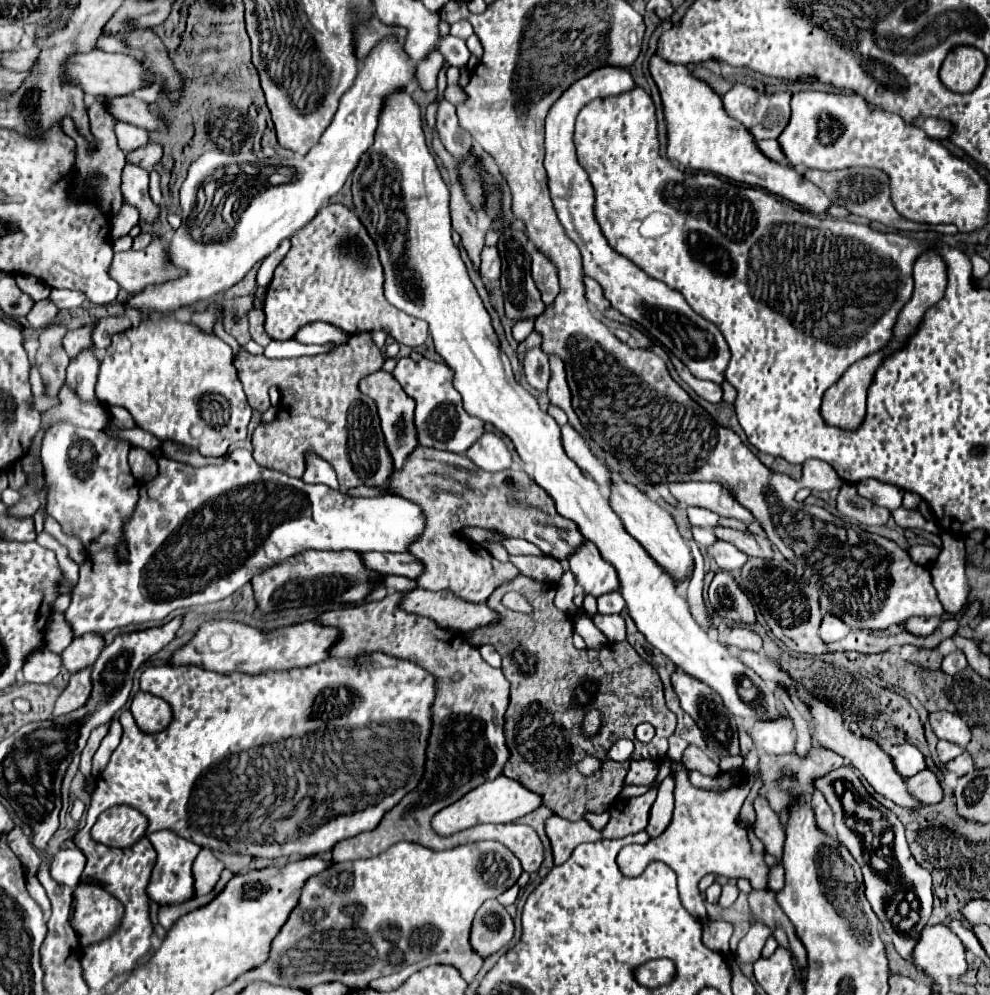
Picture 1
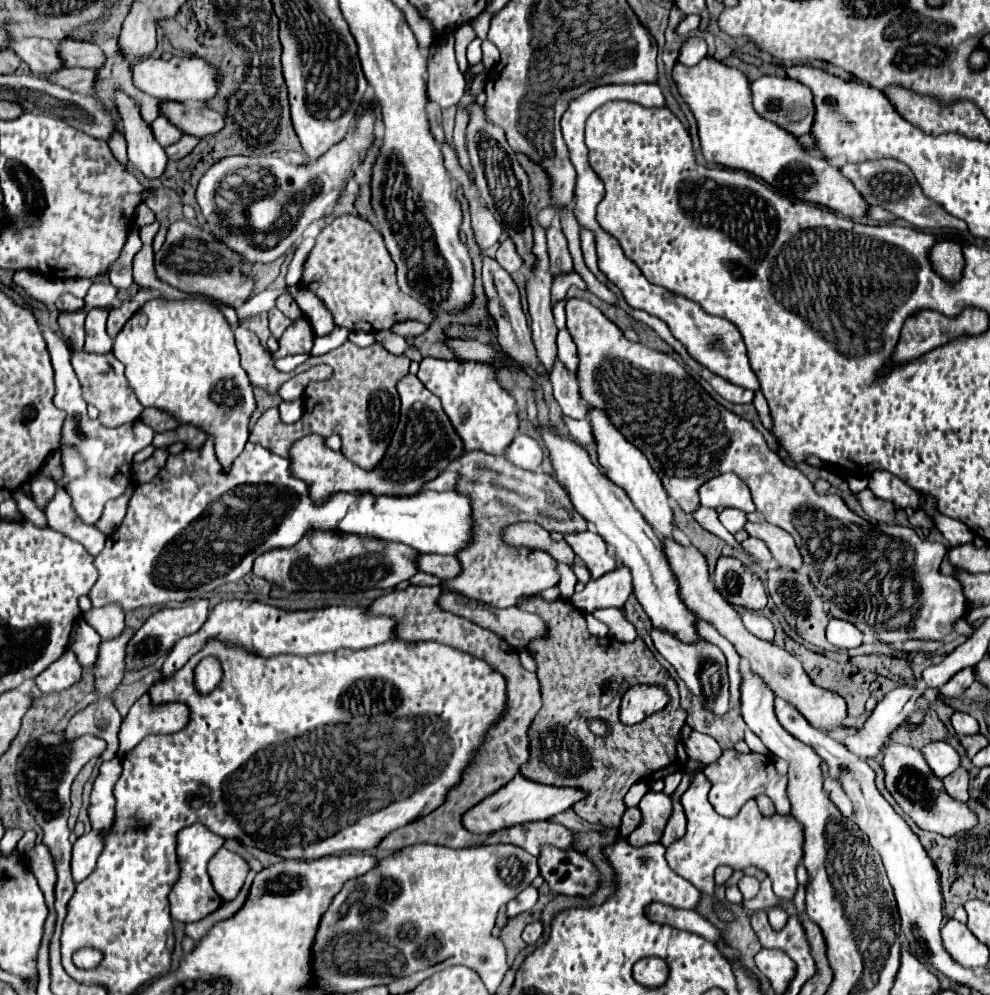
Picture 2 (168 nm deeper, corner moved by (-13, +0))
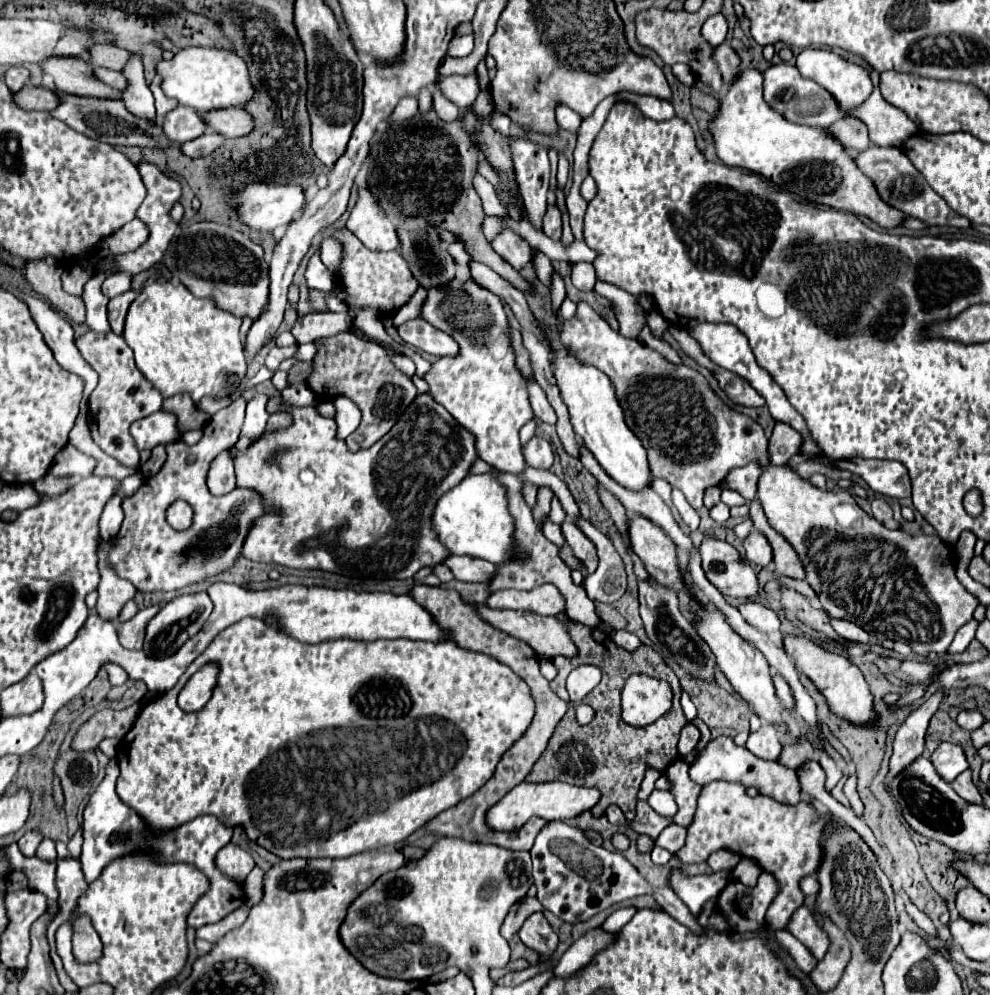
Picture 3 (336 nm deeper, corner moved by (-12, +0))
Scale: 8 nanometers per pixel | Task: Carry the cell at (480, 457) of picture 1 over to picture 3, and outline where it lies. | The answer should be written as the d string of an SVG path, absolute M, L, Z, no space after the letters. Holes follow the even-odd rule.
M533 437L523 447L523 455L525 455L527 467L549 469L551 463L553 463L553 447L551 447L551 443L547 439L541 439L541 437Z

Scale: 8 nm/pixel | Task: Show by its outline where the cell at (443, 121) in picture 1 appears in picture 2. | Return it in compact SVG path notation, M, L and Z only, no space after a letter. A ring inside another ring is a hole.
M490 257L482 259L484 267L482 267L482 279L484 279L484 291L488 297L488 311L496 321L496 329L498 329L498 343L504 349L504 353L508 357L512 357L514 361L518 361L522 367L532 367L538 375L546 375L544 365L536 359L536 347L532 343L532 333L526 321L526 315L522 311L520 305L520 293L516 283L512 281L512 277Z

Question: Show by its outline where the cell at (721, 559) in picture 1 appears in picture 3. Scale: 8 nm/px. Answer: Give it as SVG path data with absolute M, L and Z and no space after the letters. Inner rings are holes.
M751 531L749 537L743 541L743 547L745 547L745 553L747 553L747 559L751 563L757 563L757 565L769 565L773 561L773 553L771 553L771 547L765 539L763 533L759 531Z

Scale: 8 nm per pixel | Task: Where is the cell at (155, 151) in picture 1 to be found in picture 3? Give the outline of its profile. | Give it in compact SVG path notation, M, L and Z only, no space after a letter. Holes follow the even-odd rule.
M207 129L207 133L203 133L199 139L187 141L181 145L181 153L185 153L187 157L201 157L207 155L211 151L215 151L225 139L219 137L219 133L213 133L211 129Z

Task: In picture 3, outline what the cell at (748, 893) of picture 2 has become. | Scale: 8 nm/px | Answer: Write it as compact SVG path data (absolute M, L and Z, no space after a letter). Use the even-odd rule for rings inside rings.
M741 859L739 865L731 871L731 877L733 877L735 881L743 883L745 887L755 887L759 873L761 873L761 867L759 867L755 861L751 861L751 859Z

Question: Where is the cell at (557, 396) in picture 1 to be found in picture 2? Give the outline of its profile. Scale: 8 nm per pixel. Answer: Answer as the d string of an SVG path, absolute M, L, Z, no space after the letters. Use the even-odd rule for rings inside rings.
M560 329L556 335L556 343L558 343L558 359L568 365L568 369L572 373L576 373L576 365L578 365L578 357L576 357L576 345L570 337L570 333L566 329Z

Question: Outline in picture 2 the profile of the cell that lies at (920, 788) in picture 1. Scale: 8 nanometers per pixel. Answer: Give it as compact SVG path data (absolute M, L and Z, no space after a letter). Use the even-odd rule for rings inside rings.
M964 767L956 769L952 775L944 777L942 783L954 799L964 801L964 803L968 801L968 769L964 769Z

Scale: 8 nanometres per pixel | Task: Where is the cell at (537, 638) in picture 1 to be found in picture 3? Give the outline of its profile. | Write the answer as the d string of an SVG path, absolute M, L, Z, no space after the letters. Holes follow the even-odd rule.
M565 611L555 615L559 621L567 623L567 633L571 641L577 645L577 655L575 657L553 657L553 665L557 667L557 677L549 683L551 691L561 697L563 701L569 701L567 689L565 689L565 679L567 675L583 665L591 663L601 667L603 679L601 683L587 695L583 697L583 703L591 705L595 709L595 717L589 725L577 725L575 721L575 711L569 709L563 719L557 723L547 749L541 753L539 761L533 765L531 773L525 777L525 781L531 783L543 783L543 781L565 781L571 785L583 785L583 787L597 787L601 791L599 803L593 807L593 817L601 817L609 805L617 805L627 819L633 819L635 815L635 795L639 791L639 783L643 781L645 769L653 767L657 771L665 771L673 759L677 759L677 741L679 741L679 731L685 727L685 717L681 711L681 685L677 675L671 671L671 667L663 661L663 657L647 645L637 647L635 651L627 651L611 641L609 633L603 633L599 629L585 627L565 615ZM633 673L645 673L655 679L663 679L671 685L673 689L673 707L669 713L661 715L655 723L647 727L631 727L621 723L619 715L619 693L623 689L623 683L627 681L629 675Z

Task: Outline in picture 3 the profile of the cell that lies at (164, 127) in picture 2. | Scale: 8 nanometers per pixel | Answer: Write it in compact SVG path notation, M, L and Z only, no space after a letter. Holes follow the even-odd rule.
M179 105L171 113L167 113L161 127L163 127L163 133L167 135L167 139L171 139L175 145L183 145L185 141L191 141L191 139L203 135L207 129L199 111L185 107L185 105Z

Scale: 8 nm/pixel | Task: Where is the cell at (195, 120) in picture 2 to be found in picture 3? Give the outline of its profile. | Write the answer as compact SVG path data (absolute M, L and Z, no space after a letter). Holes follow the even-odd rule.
M231 107L231 109L213 109L207 111L203 115L203 121L207 123L207 127L223 137L239 137L239 135L247 135L247 131L251 131L253 123L251 117L239 107Z

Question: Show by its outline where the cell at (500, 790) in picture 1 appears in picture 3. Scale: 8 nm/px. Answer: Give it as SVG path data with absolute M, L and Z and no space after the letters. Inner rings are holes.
M523 781L523 783L515 785L503 799L499 799L487 811L485 821L495 831L513 831L513 829L519 829L521 825L525 825L525 821L533 815L543 817L547 821L569 819L569 817L575 817L583 811L589 811L597 801L599 801L597 789L575 787L575 785L559 783L559 781L551 781L551 783L527 783L527 781Z

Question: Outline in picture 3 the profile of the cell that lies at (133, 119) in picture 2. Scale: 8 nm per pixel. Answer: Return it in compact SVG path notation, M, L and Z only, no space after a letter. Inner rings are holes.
M131 53L127 59L125 67L121 69L123 77L127 79L127 87L121 95L121 101L125 103L127 111L135 115L137 119L147 119L151 123L157 123L155 117L155 105L153 105L153 95L145 83L143 77L143 61L141 53Z

